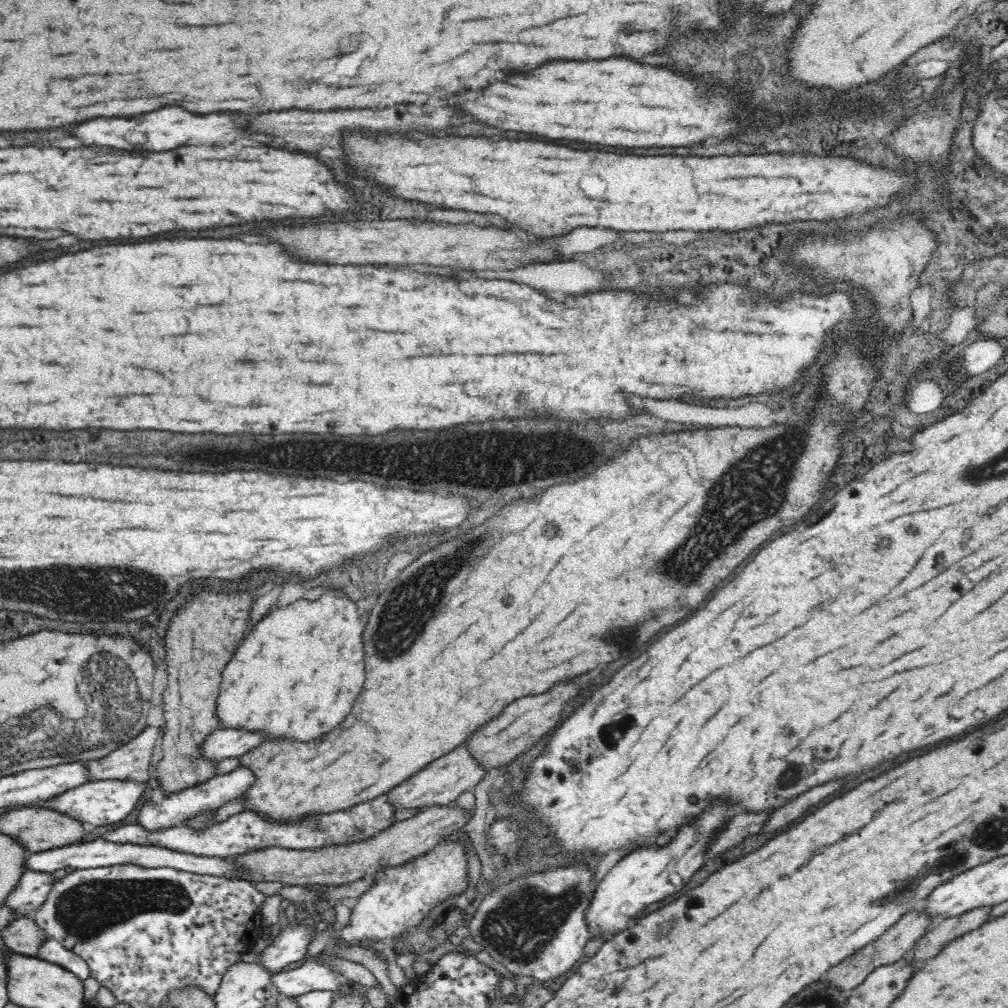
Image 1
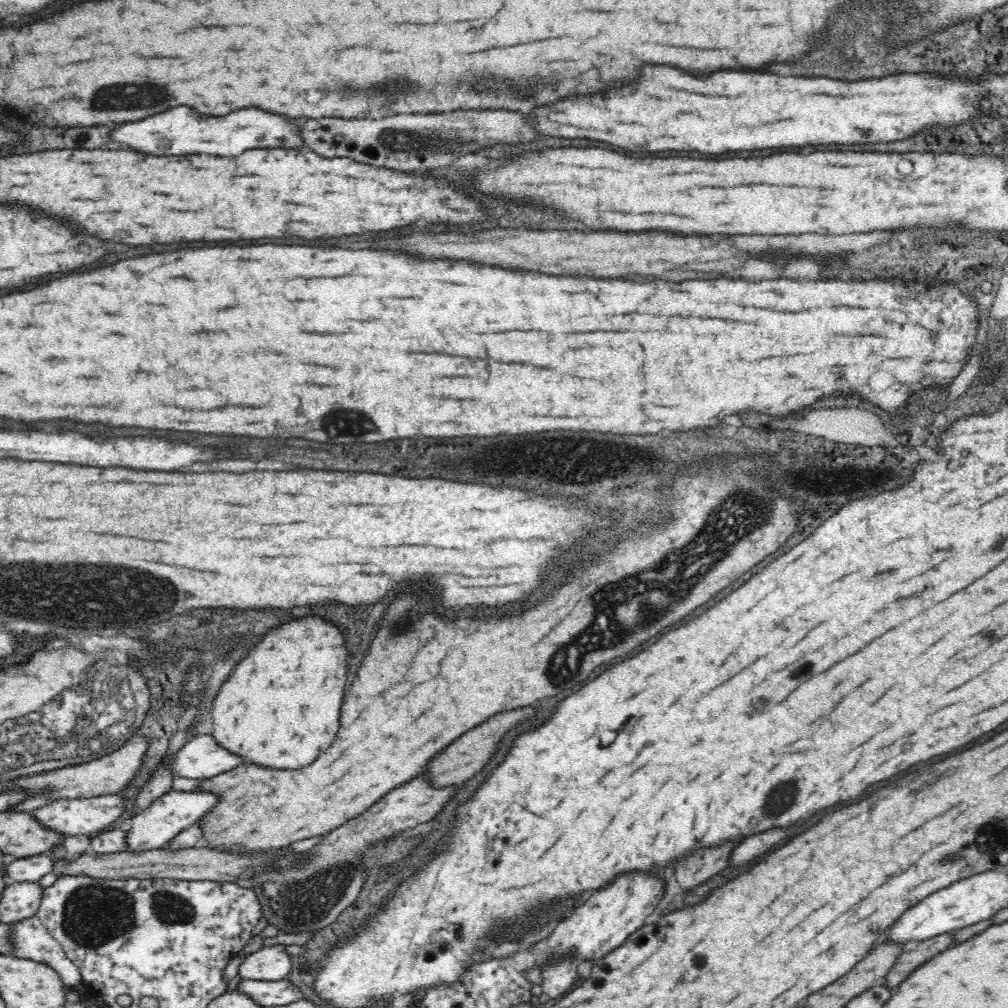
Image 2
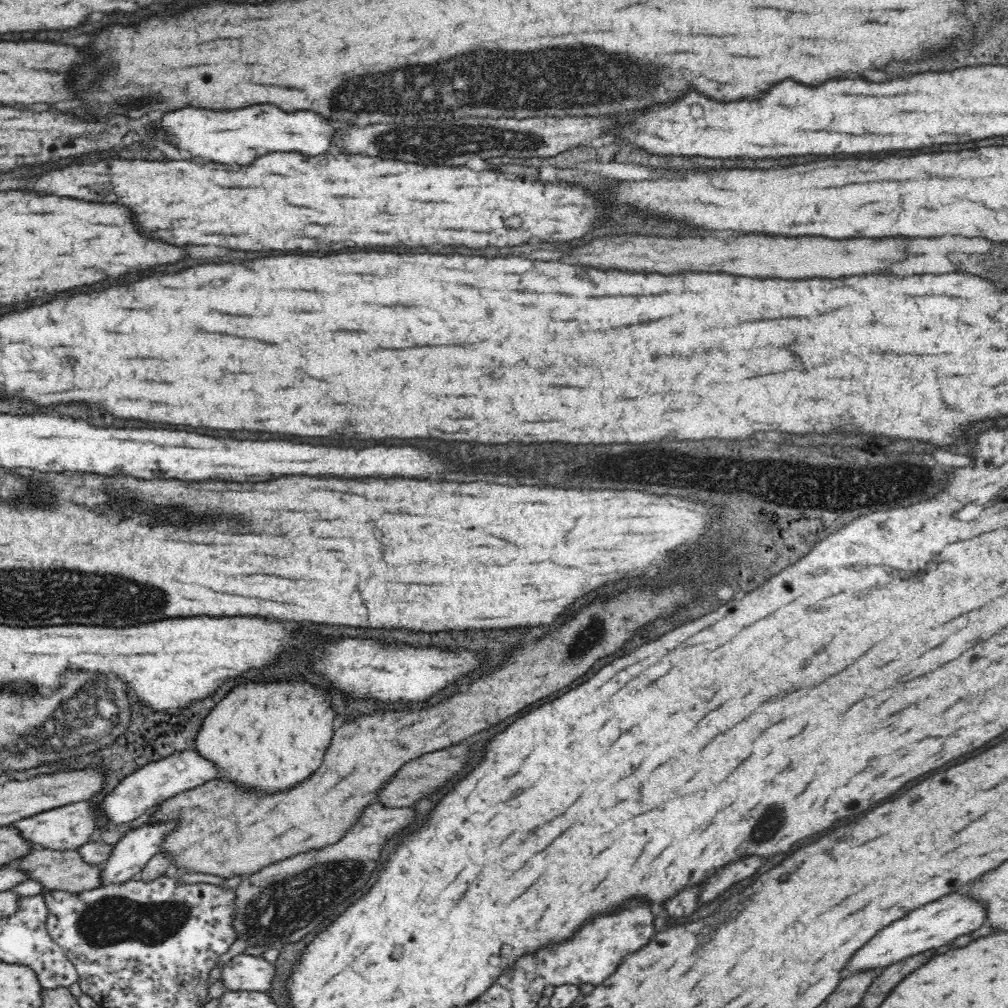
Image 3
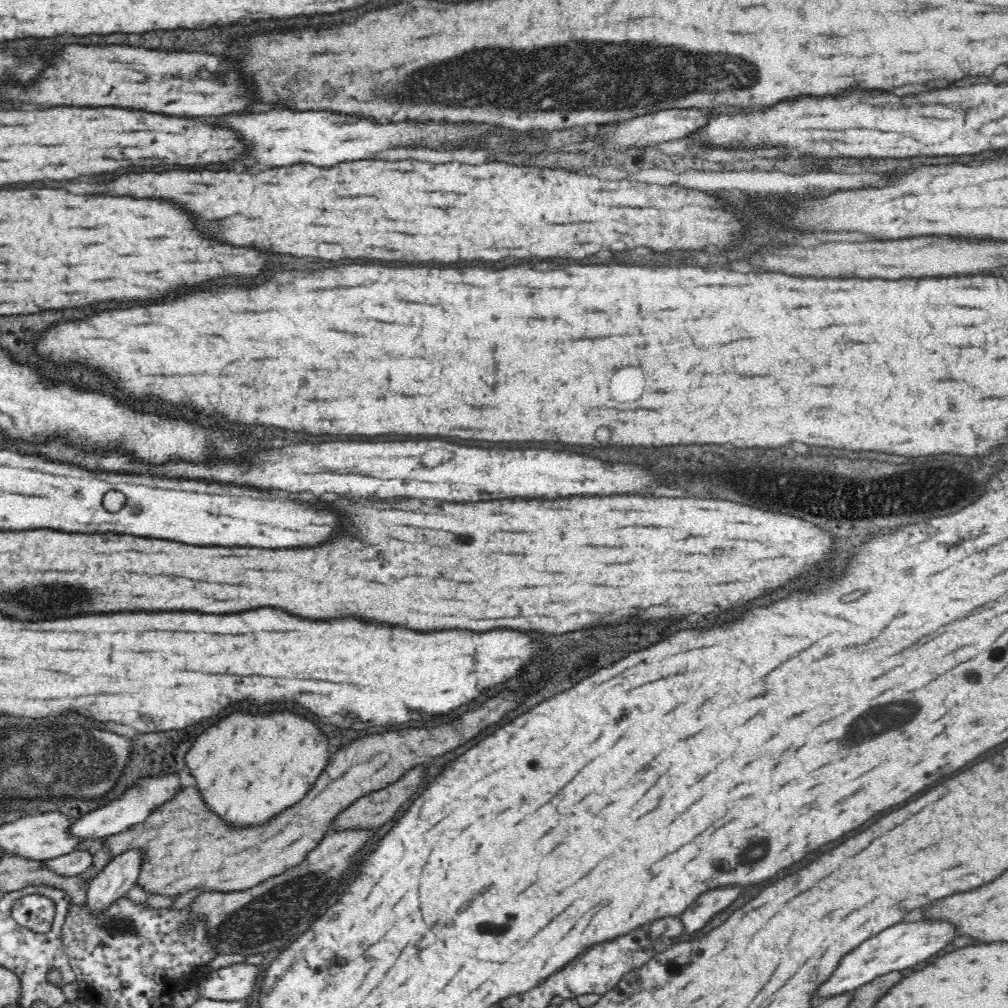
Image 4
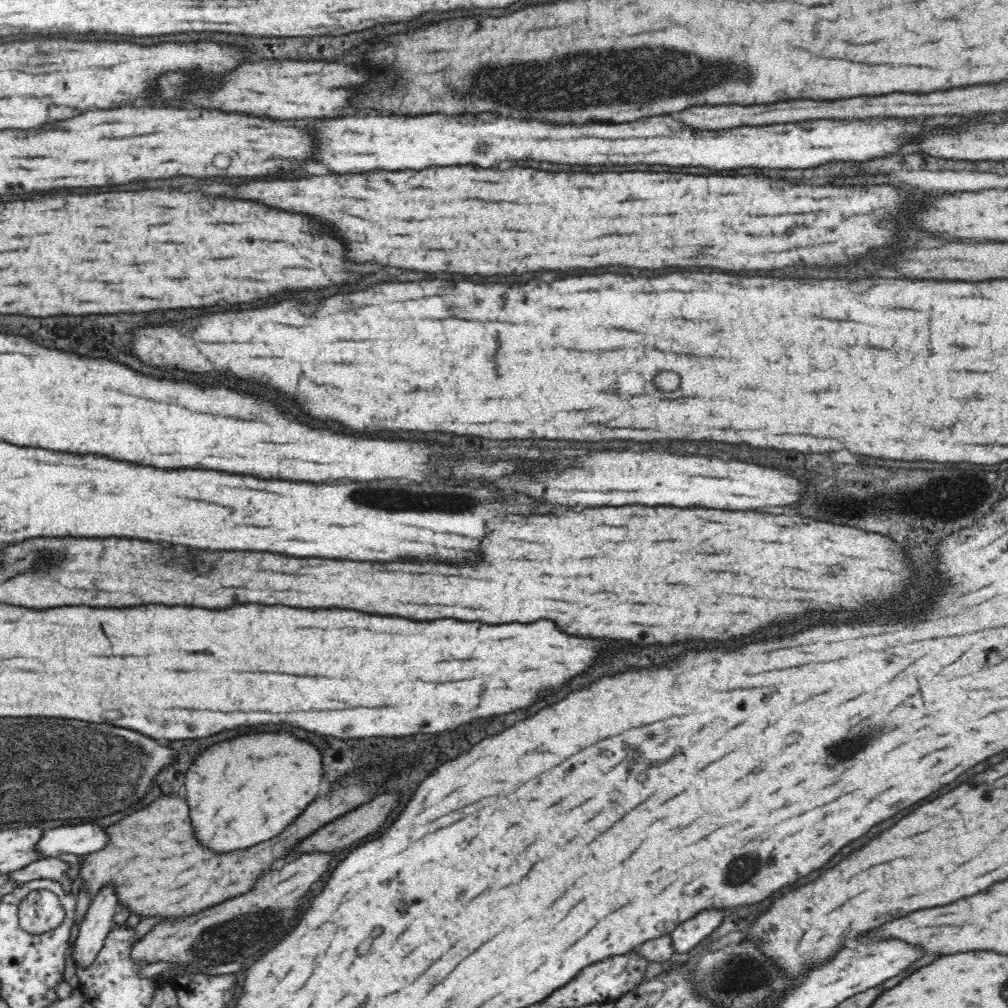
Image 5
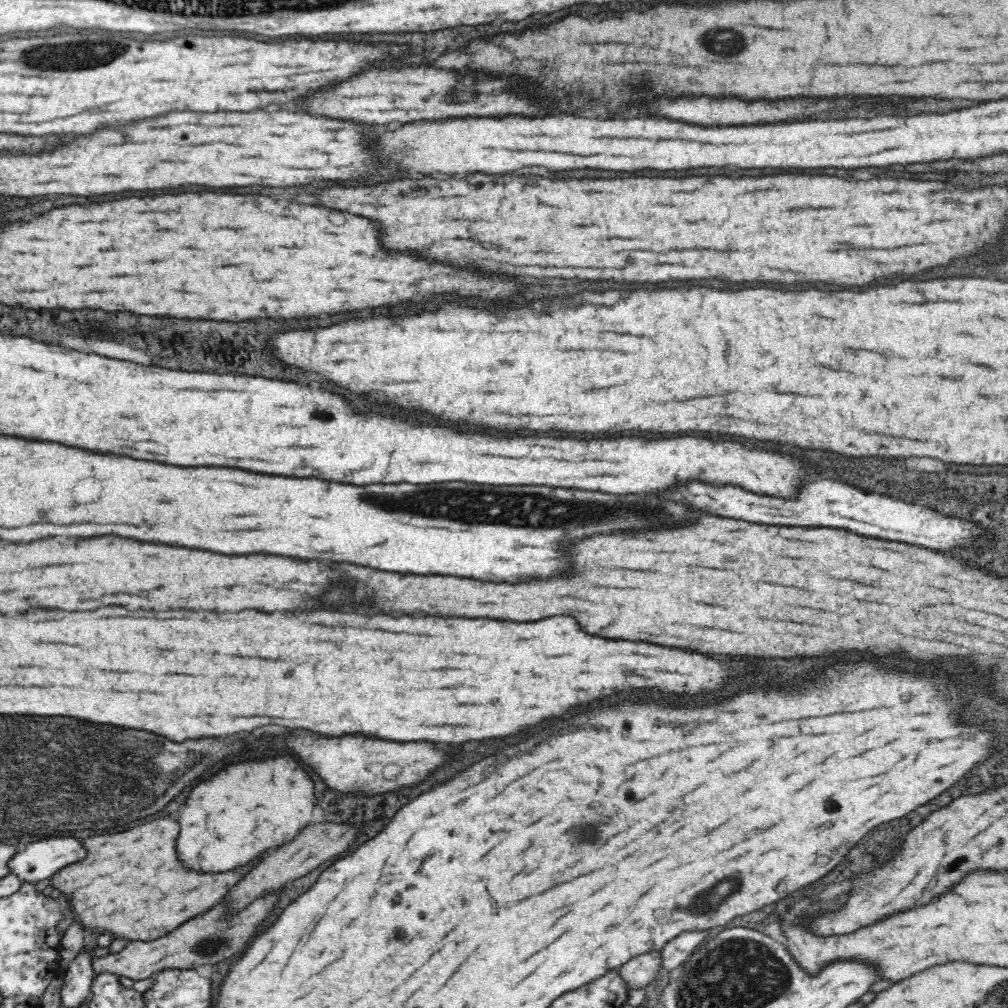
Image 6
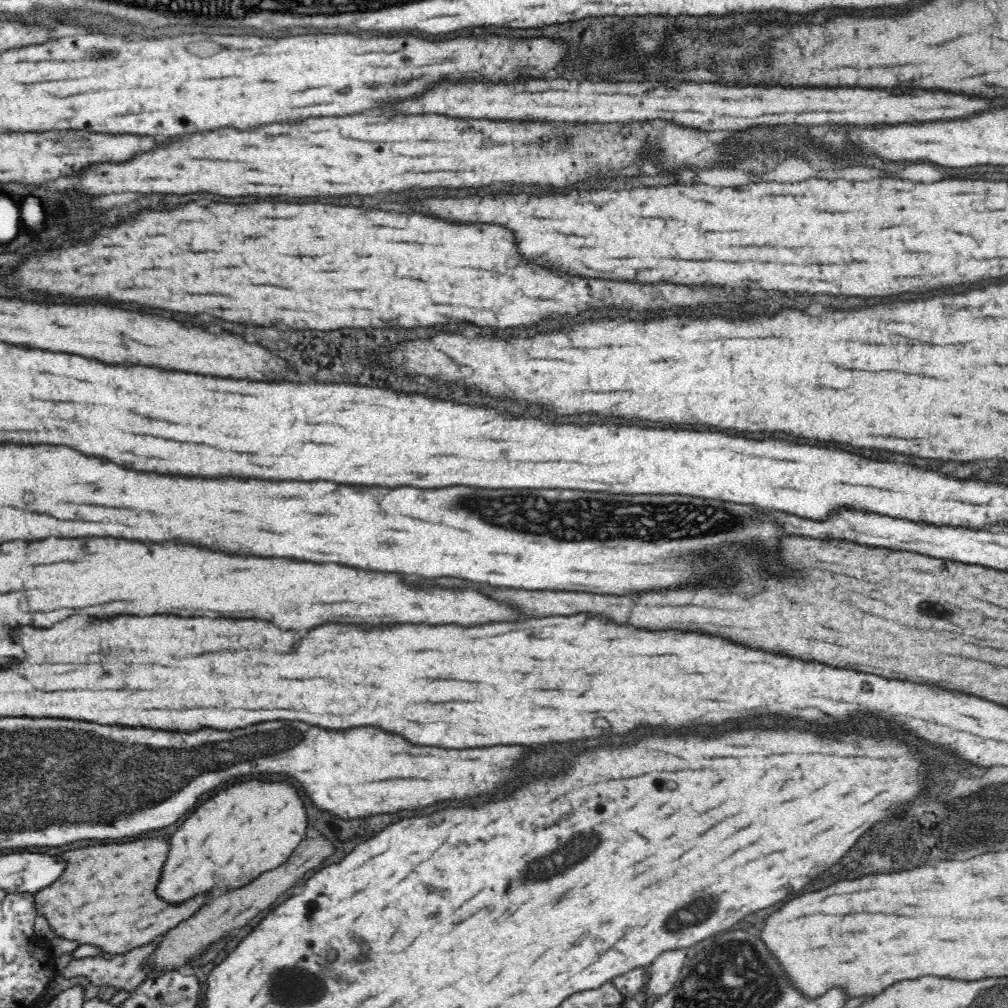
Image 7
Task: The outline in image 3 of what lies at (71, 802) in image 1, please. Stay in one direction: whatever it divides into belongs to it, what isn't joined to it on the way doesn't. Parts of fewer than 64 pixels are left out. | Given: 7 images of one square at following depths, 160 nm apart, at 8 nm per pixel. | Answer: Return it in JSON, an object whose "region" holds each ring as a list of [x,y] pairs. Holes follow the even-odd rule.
{"region":[[[89,801],[75,802],[20,819],[14,822],[12,827],[34,848],[58,851],[74,850],[95,838],[97,826],[94,812]]]}

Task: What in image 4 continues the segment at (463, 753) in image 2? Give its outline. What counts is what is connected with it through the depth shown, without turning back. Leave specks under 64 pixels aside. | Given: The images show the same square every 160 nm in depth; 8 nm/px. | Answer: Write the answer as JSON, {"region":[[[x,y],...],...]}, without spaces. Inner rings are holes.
{"region":[[[424,764],[416,766],[408,774],[404,774],[404,778],[394,782],[392,786],[356,800],[335,820],[332,820],[326,834],[336,831],[374,830],[386,824],[388,820],[392,820],[398,814],[396,808],[404,806],[408,802],[408,798],[412,796],[412,792],[416,792],[420,788],[422,778],[424,778],[424,768],[426,768]]]}

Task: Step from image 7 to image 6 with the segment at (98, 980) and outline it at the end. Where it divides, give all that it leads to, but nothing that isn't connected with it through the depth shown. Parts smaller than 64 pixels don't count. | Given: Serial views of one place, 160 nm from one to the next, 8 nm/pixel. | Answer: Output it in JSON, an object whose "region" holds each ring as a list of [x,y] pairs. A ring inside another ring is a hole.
{"region":[[[280,891],[268,893],[251,902],[231,919],[224,915],[224,905],[220,902],[203,914],[190,918],[168,934],[156,938],[156,940],[128,942],[125,948],[118,953],[93,957],[90,961],[92,961],[94,978],[102,973],[110,973],[116,976],[125,976],[136,982],[150,978],[162,970],[194,970],[198,966],[202,966],[202,964],[215,966],[218,962],[222,962],[222,960],[226,960],[230,956],[242,954],[246,950],[246,946],[250,944],[250,940],[254,938],[254,934],[258,932],[258,926],[274,910],[274,906],[278,902],[278,896],[280,896]]]}

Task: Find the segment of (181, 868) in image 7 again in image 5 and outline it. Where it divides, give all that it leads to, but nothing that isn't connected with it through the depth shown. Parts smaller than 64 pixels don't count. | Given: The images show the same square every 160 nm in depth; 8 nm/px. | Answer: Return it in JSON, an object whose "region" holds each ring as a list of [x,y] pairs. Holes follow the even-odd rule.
{"region":[[[250,734],[240,736],[232,742],[222,742],[208,748],[196,758],[186,774],[186,800],[190,806],[190,818],[194,834],[208,850],[222,854],[230,850],[248,848],[268,838],[274,838],[286,830],[298,814],[302,814],[316,798],[318,786],[322,782],[322,756],[320,752],[296,736],[290,734]]]}

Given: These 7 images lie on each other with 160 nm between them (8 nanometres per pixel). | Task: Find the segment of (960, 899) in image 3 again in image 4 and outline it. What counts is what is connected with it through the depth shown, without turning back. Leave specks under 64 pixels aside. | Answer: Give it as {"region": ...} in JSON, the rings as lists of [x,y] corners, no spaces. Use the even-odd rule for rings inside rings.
{"region":[[[920,920],[920,922],[906,922],[906,924],[890,926],[888,930],[882,930],[880,934],[876,934],[874,938],[862,942],[858,948],[848,952],[846,956],[841,958],[840,964],[836,966],[832,976],[816,988],[816,992],[812,996],[813,1004],[822,999],[850,993],[860,988],[863,984],[869,983],[871,980],[885,974],[910,968],[910,966],[930,958],[932,954],[940,952],[954,938],[956,938],[956,930],[948,922],[930,924],[930,922],[922,922]]]}

